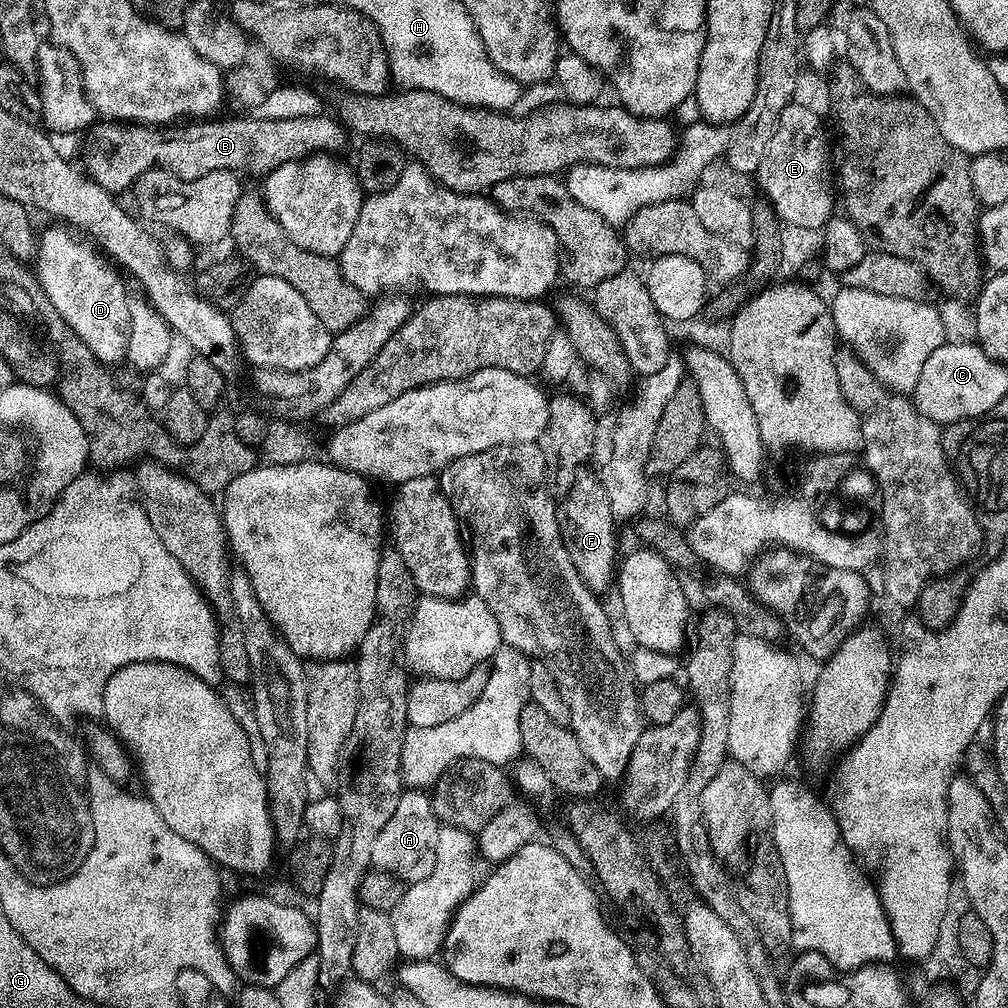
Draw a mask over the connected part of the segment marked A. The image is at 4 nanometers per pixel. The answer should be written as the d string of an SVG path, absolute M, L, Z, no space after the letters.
M401 791L398 798L398 806L394 806L394 814L390 814L390 822L386 822L386 826L382 826L382 834L378 834L378 838L374 838L373 865L379 871L394 874L399 880L405 882L430 878L430 874L434 870L434 858L438 850L438 834L441 827L440 819L434 814L432 797L427 791Z

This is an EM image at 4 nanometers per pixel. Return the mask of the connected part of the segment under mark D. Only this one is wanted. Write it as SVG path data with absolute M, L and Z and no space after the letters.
M56 227L60 228L48 228L39 233L34 262L36 277L54 310L68 323L70 330L90 346L101 364L119 365L127 354L129 301L129 297L124 296L121 273L71 227Z

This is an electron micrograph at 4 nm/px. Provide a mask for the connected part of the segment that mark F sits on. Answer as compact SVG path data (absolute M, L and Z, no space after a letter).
M588 471L577 472L568 493L559 501L560 537L566 546L566 554L570 554L570 562L574 562L574 570L578 570L578 578L582 578L590 591L603 594L607 588L613 587L614 577L618 572L618 521L610 510L610 498L606 498L606 490L602 490L599 475L595 471Z

